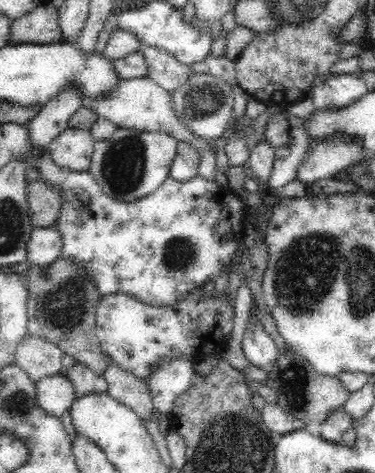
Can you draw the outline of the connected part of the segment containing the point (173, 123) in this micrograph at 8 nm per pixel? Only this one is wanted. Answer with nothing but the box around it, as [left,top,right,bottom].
[88,77,217,181]

